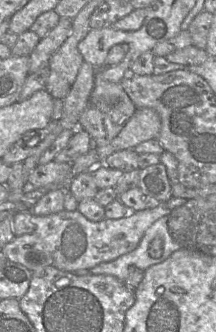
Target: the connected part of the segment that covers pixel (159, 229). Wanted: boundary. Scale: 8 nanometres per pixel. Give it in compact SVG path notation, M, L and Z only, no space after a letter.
M163 216L148 228L136 249L112 261L98 264L89 271L91 274L112 275L125 282L130 267L145 271L150 266L163 262L180 248L169 233L167 216Z

